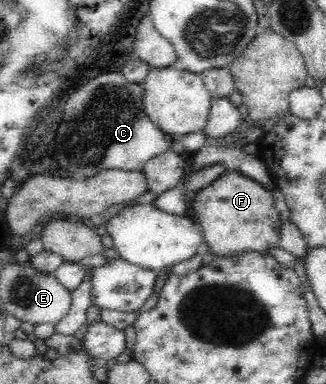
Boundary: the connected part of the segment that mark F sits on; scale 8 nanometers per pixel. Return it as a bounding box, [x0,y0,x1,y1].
[192,170,282,257]

